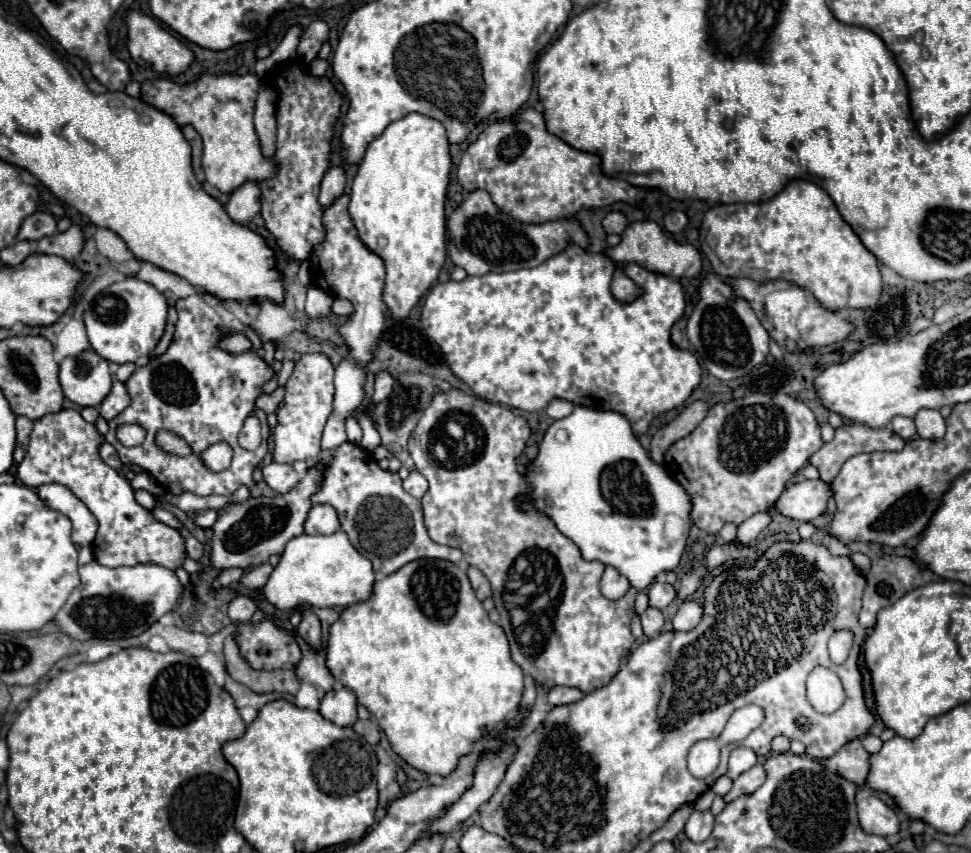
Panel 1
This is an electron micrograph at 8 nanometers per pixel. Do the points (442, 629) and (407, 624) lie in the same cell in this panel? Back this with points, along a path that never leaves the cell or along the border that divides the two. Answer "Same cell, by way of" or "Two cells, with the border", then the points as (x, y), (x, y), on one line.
Same cell, by way of (423, 622)

